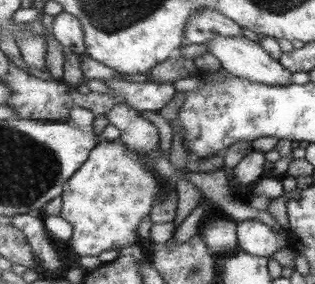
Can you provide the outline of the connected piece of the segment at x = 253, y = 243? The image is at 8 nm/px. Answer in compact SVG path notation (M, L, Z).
M243 221L236 223L236 241L238 250L269 259L277 249L286 245L287 239L283 234L271 231L267 224Z

